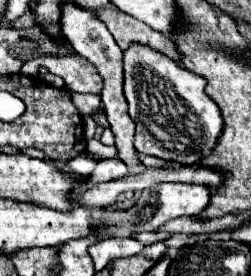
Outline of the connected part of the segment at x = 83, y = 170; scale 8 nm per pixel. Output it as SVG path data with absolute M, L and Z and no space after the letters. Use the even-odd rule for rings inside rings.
M86 152L69 161L69 166L72 171L83 176L90 175L95 169L96 161L87 156Z

